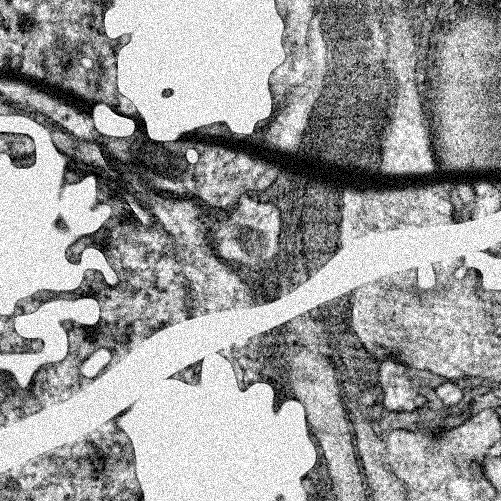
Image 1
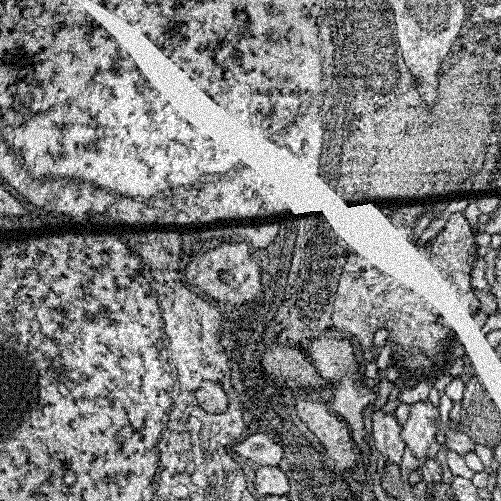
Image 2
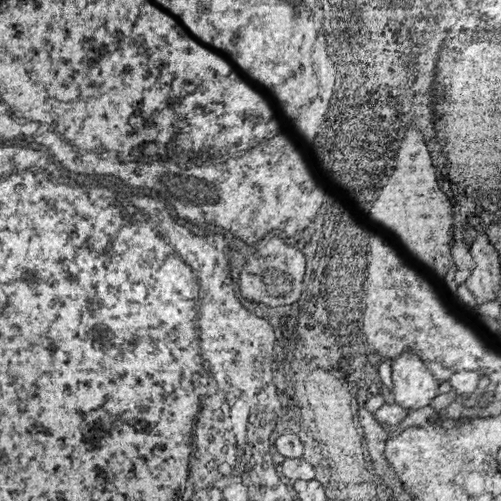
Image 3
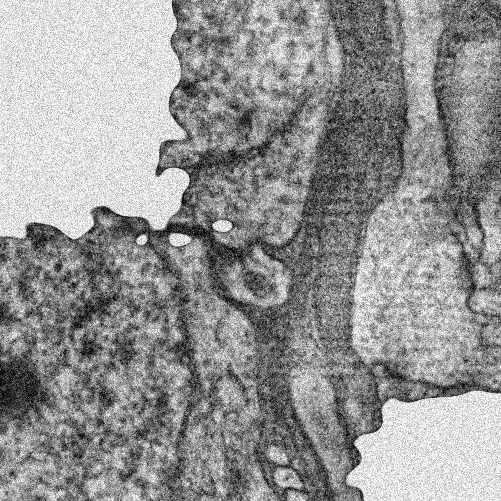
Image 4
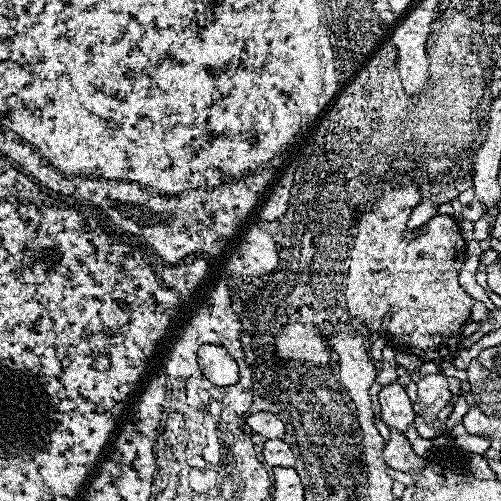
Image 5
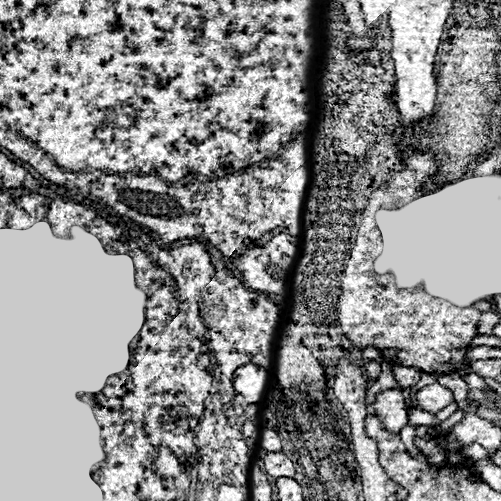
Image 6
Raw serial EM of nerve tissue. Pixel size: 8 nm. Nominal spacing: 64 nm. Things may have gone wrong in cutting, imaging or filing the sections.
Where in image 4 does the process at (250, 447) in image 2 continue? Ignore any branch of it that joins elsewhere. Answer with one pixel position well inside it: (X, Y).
(278, 456)

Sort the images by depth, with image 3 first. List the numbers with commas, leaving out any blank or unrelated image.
3, 1, 4, 6, 5, 2

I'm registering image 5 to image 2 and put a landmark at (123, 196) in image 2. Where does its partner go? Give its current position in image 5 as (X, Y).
(144, 190)

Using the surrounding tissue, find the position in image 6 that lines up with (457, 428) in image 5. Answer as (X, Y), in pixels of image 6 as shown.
(452, 436)

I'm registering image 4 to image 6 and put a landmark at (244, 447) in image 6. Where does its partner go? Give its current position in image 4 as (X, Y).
(223, 456)

